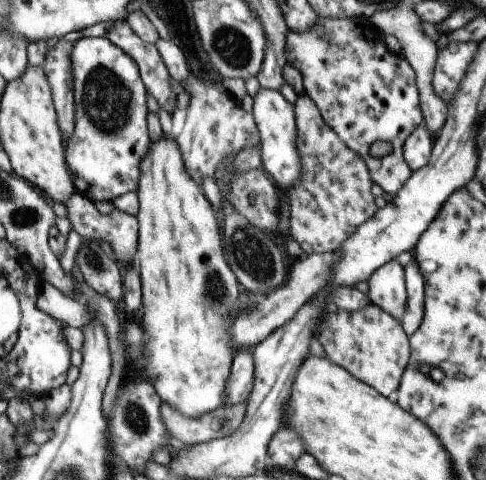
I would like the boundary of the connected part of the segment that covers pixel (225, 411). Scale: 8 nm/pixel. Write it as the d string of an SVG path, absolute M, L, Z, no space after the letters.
M161 401L159 405L159 416L169 435L187 446L199 444L202 440L226 437L240 425L244 414L244 403L220 406L202 419L183 416L166 402Z

